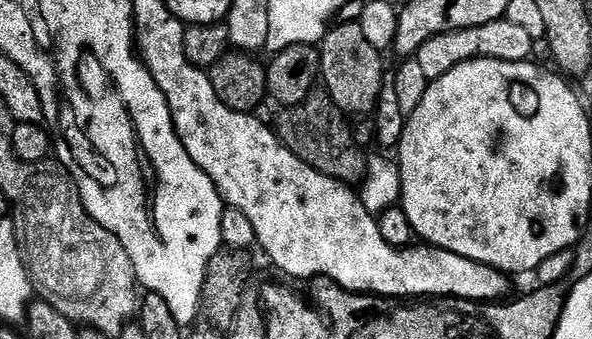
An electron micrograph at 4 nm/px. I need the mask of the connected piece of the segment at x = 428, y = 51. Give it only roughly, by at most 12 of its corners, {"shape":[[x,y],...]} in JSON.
{"shape":[[506,17],[425,40],[428,80],[474,58],[525,62],[532,38]]}

